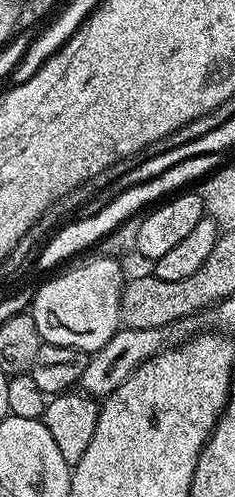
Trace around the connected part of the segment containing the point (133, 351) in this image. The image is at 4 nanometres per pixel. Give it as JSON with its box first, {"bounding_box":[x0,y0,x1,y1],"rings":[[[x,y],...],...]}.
{"bounding_box":[78,317,200,397],"rings":[[[188,317],[178,319],[157,329],[133,329],[123,327],[101,349],[97,349],[88,358],[85,373],[79,378],[78,386],[92,397],[106,397],[114,393],[127,378],[149,357],[167,350],[172,345],[178,345],[194,336],[200,330],[198,318]]]}

